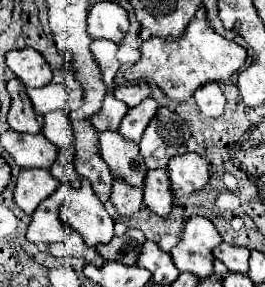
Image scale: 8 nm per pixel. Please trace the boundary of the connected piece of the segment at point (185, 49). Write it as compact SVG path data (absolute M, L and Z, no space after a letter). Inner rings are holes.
M193 18L179 38L149 38L141 46L141 58L125 72L127 82L147 80L157 84L169 100L185 102L197 88L209 82L229 80L247 60L247 50L233 40L225 40L205 20Z

